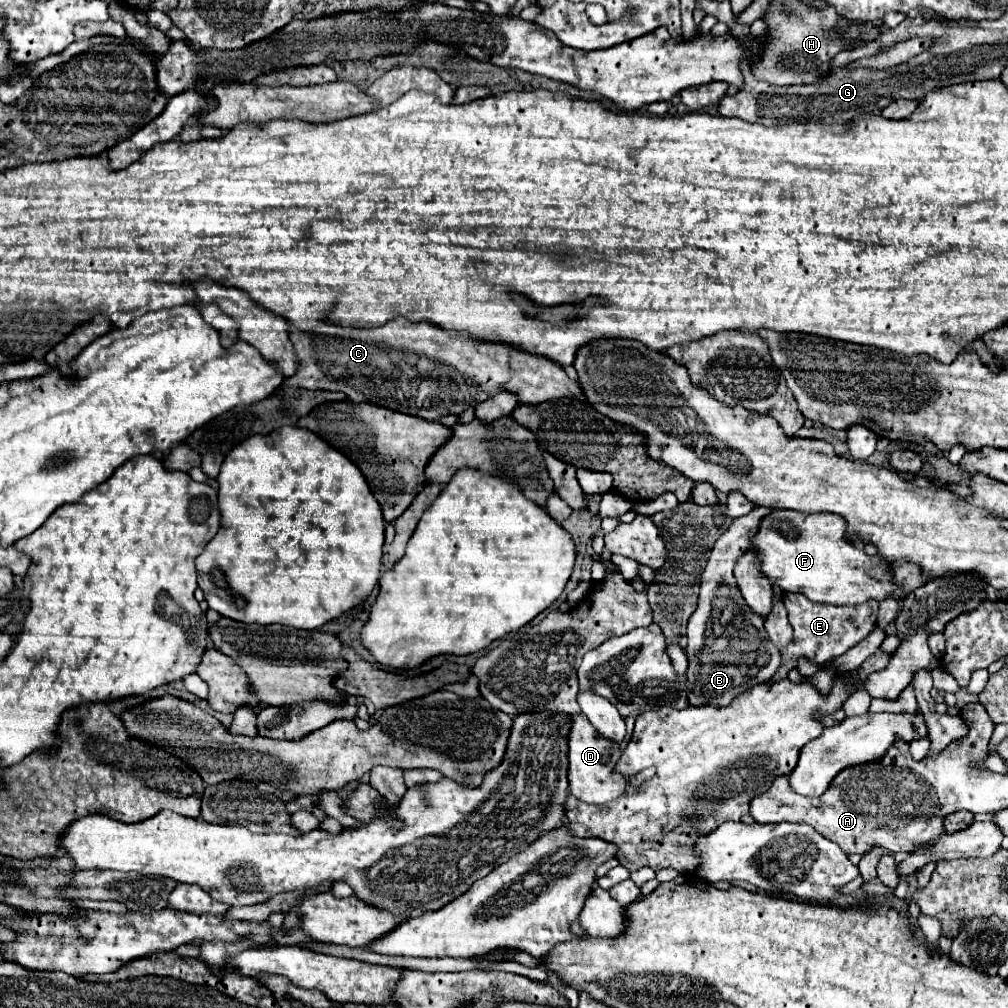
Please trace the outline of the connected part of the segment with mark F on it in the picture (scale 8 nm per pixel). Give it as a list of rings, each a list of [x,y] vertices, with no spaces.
[[[773,509],[765,521],[761,521],[761,529],[757,529],[751,539],[751,551],[757,555],[761,565],[761,573],[781,591],[801,591],[811,601],[833,603],[833,605],[855,605],[865,603],[867,599],[885,599],[893,595],[897,599],[905,597],[905,593],[893,585],[891,573],[887,571],[889,561],[883,557],[869,557],[867,553],[855,549],[849,541],[845,541],[845,519],[833,513],[797,513],[793,509]]]

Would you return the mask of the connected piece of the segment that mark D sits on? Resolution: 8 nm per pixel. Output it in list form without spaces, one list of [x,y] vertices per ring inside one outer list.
[[[583,713],[573,715],[573,727],[569,733],[569,791],[579,801],[601,805],[615,801],[625,793],[627,781],[623,775],[615,773],[615,765],[619,757],[621,757],[619,745],[601,737]]]

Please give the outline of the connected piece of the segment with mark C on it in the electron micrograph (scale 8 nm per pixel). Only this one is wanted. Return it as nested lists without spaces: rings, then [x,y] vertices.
[[[395,317],[393,321],[387,321],[385,325],[375,327],[375,329],[355,329],[355,327],[343,327],[343,325],[331,323],[331,321],[321,321],[321,323],[317,325],[317,333],[299,331],[299,329],[295,329],[291,323],[289,323],[289,327],[291,327],[291,329],[289,329],[289,339],[291,339],[293,349],[295,349],[295,355],[297,355],[297,359],[299,359],[299,367],[297,367],[297,373],[295,373],[295,375],[291,375],[291,377],[287,377],[287,379],[283,381],[283,385],[275,391],[275,395],[277,395],[281,389],[285,389],[285,387],[343,391],[343,393],[349,397],[349,401],[353,401],[353,403],[375,403],[375,405],[381,405],[381,407],[387,407],[387,409],[393,409],[393,411],[417,415],[417,417],[427,419],[427,421],[439,421],[439,417],[449,415],[449,413],[463,413],[463,411],[469,409],[471,405],[477,405],[477,403],[483,401],[481,405],[477,405],[475,415],[477,415],[481,421],[489,421],[489,423],[495,421],[495,419],[499,419],[499,417],[511,415],[519,403],[533,403],[533,405],[535,405],[535,403],[543,403],[543,401],[557,399],[557,397],[577,397],[577,399],[585,401],[583,395],[581,395],[579,383],[571,381],[571,379],[567,377],[567,373],[563,371],[563,367],[557,365],[555,361],[551,361],[551,359],[547,359],[547,357],[537,357],[537,355],[533,355],[533,353],[529,353],[529,351],[521,351],[521,349],[517,349],[517,347],[511,347],[509,343],[501,343],[501,341],[497,341],[497,343],[495,343],[495,341],[477,341],[477,339],[467,337],[465,333],[449,333],[447,329],[441,329],[439,325],[433,325],[433,323],[429,323],[429,321],[413,323],[413,321],[409,321],[407,317]]]

